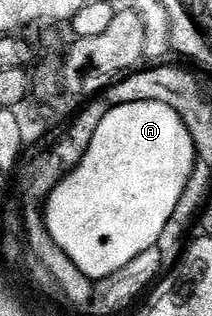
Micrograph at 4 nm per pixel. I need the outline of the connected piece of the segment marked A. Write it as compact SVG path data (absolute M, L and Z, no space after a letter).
M157 97L145 101L124 103L113 106L97 128L86 159L86 167L81 171L82 178L78 186L74 186L74 194L70 194L70 210L82 210L82 214L74 214L74 222L70 226L78 226L78 230L94 230L94 238L82 238L86 246L90 246L90 254L98 254L94 246L102 242L102 238L110 238L110 242L118 242L122 238L122 250L130 246L130 250L146 250L150 246L150 238L158 235L167 222L166 215L174 214L181 200L183 182L186 176L194 173L196 153L193 136L184 120L169 101L157 102Z

